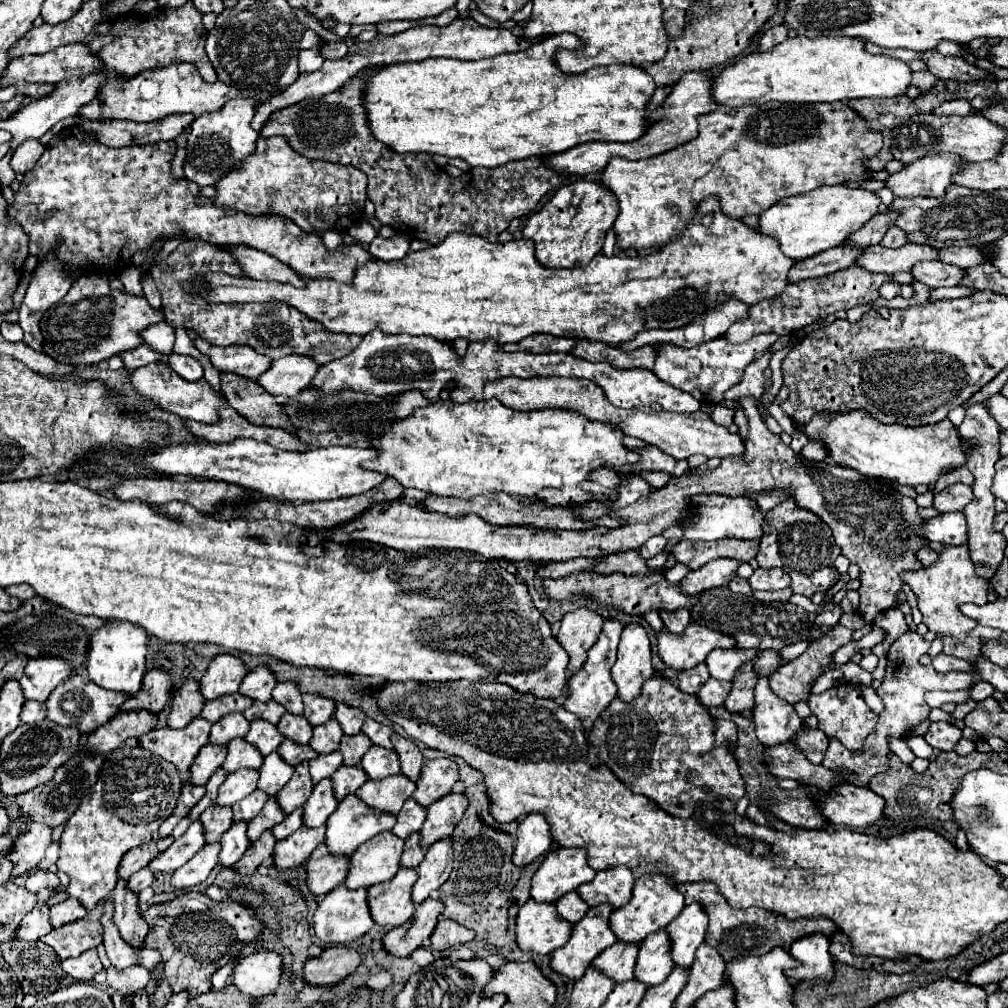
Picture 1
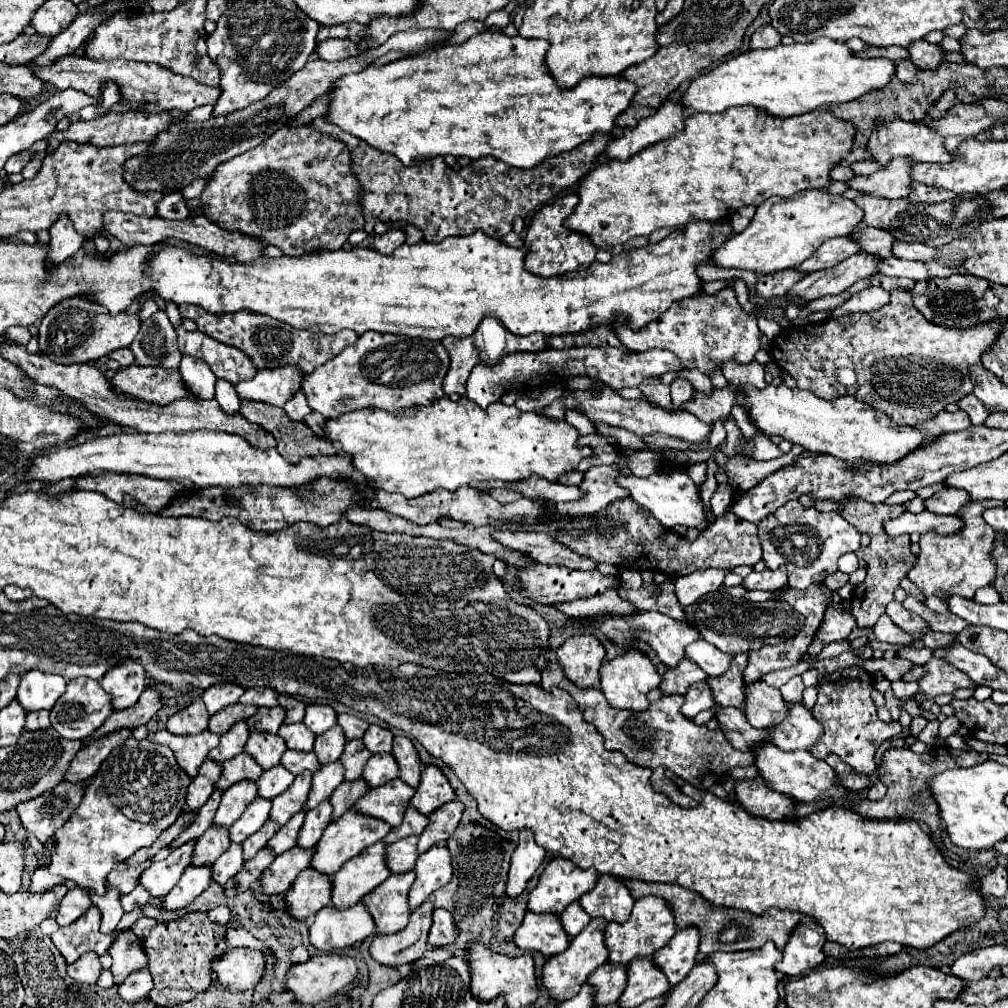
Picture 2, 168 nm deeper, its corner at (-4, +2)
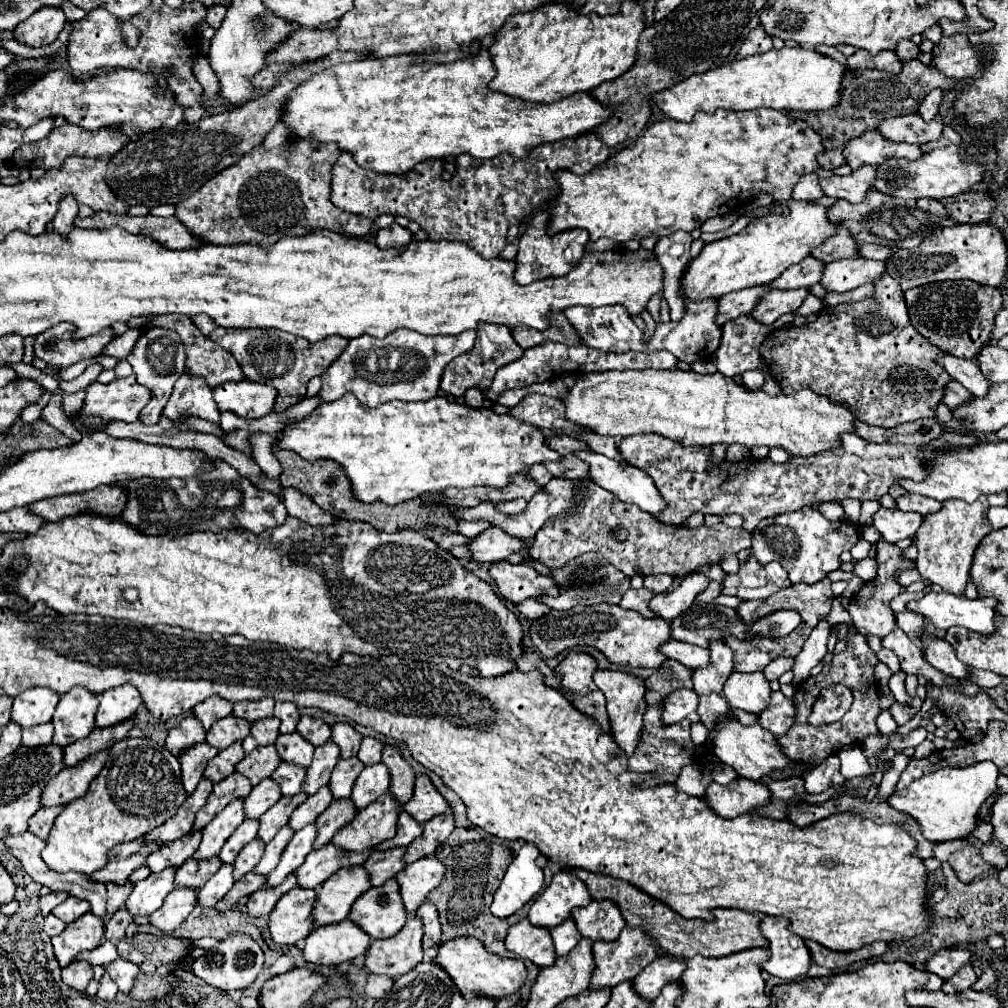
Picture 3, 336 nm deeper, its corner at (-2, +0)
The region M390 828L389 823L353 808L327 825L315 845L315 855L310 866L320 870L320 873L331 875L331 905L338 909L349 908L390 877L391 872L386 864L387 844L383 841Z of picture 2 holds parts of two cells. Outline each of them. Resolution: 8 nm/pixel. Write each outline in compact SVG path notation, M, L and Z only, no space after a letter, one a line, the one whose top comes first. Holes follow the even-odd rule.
M350 808L341 817L330 822L324 829L322 837L315 845L315 855L312 857L310 866L320 870L320 873L334 876L340 868L343 868L346 861L352 860L352 857L364 852L364 849L376 841L384 840L384 837L390 832L390 828L389 823Z
M381 840L346 861L343 868L331 876L331 905L338 909L349 908L386 881L391 874L386 864L386 855L387 844Z

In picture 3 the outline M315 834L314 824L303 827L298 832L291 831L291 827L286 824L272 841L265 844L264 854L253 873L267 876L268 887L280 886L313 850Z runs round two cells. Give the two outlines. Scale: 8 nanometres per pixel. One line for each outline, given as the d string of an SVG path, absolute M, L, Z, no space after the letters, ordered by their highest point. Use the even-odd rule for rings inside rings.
M286 824L278 834L275 835L272 841L265 844L265 851L263 856L261 857L258 865L254 867L254 872L257 875L265 875L267 876L271 871L276 868L278 865L280 856L282 855L284 848L290 842L290 839L294 836L295 831L291 831L291 827Z
M314 824L294 832L294 836L290 839L290 842L288 842L280 856L278 865L267 875L266 886L280 886L288 875L293 874L297 867L302 865L306 856L313 850L315 834Z

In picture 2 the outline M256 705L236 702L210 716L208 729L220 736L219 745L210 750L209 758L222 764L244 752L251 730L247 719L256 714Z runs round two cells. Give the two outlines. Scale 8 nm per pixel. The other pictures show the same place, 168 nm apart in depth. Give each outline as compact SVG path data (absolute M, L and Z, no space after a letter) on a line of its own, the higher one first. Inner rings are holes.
M240 702L226 706L215 715L210 716L208 729L219 736L221 733L225 733L236 721L247 720L255 715L257 709L259 708L256 705L243 705Z
M247 720L236 721L225 733L219 735L219 745L210 750L209 758L222 764L224 761L243 753L250 733Z

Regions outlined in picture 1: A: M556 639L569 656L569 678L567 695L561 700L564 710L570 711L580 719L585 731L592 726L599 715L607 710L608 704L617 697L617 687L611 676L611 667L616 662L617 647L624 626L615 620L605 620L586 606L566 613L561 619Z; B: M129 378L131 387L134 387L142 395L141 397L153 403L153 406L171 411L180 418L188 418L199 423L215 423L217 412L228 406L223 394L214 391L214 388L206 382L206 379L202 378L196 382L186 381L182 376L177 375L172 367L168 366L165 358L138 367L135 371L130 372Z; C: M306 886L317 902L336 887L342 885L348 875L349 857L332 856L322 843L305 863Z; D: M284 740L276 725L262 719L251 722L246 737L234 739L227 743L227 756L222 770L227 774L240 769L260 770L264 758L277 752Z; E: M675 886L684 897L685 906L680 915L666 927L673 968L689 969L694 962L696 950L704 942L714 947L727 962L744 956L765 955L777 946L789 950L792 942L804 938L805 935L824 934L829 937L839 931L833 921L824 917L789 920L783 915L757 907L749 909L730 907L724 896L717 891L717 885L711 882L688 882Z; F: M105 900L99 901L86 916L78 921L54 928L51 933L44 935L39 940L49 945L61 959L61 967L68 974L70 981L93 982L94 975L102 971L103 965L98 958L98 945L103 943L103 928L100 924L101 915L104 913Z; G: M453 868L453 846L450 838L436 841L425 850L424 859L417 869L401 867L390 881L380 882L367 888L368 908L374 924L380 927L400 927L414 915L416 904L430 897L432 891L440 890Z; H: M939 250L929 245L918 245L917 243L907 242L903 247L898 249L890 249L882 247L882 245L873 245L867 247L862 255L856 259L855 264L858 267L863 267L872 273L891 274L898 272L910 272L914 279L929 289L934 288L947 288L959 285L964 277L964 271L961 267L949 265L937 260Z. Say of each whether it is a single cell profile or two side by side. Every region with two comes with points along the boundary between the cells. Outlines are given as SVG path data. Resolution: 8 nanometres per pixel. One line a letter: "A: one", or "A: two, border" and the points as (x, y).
A: two, border (605, 620), (595, 642), (586, 653), (587, 656), (583, 665), (570, 675)
B: one
C: one
D: two, border (242, 738), (249, 742), (264, 757)
E: two, border (685, 906), (695, 901), (707, 915), (705, 941)
F: two, border (95, 948), (89, 948), (77, 956), (61, 960)
G: two, border (416, 869), (417, 878), (411, 886), (410, 894), (411, 900), (415, 904)
H: two, border (936, 260), (919, 260), (910, 271)

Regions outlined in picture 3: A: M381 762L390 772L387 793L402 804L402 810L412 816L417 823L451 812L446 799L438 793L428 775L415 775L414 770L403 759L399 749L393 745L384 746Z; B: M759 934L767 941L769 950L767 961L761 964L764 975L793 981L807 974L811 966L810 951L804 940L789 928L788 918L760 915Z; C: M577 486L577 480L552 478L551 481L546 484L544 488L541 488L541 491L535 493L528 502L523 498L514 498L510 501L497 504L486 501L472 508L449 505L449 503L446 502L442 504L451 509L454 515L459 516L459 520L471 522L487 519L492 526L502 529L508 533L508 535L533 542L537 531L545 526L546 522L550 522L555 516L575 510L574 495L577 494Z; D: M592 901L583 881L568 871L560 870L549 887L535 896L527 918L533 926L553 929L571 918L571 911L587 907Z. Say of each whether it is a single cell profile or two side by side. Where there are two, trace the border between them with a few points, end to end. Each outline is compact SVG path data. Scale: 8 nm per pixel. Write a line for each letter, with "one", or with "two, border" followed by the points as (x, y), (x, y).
A: two, border (416, 775), (412, 795), (403, 806)
B: one
C: two, border (527, 502), (520, 512), (513, 514), (501, 512), (495, 504)
D: one

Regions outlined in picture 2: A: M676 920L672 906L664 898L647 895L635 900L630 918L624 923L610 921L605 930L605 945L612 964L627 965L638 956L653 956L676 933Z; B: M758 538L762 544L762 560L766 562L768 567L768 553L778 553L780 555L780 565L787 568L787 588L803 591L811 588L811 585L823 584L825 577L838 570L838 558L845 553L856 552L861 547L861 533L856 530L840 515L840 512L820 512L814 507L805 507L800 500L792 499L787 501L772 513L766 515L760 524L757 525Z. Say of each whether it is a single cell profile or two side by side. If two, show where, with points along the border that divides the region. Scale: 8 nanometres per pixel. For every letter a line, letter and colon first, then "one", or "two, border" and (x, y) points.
A: one
B: one

